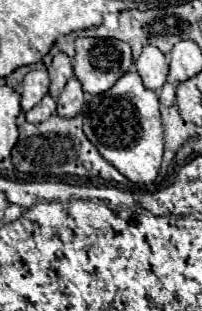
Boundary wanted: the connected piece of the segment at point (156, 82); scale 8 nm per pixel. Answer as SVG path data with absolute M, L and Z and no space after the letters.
M155 46L143 48L141 56L135 60L135 70L143 80L143 86L147 90L159 92L161 86L167 82L167 72L169 72L169 62L163 52Z

